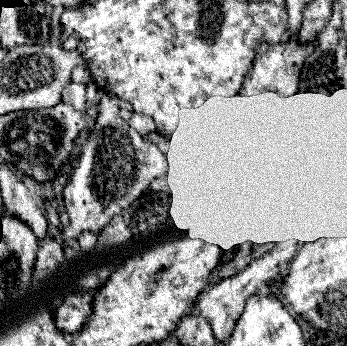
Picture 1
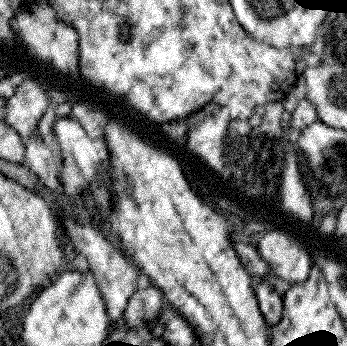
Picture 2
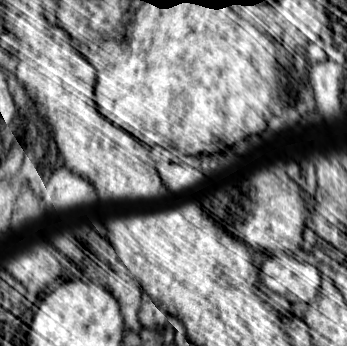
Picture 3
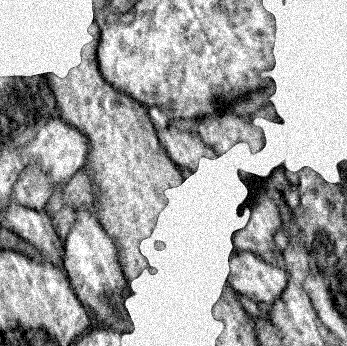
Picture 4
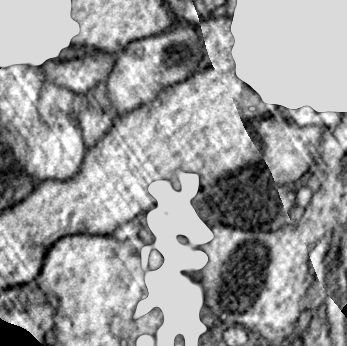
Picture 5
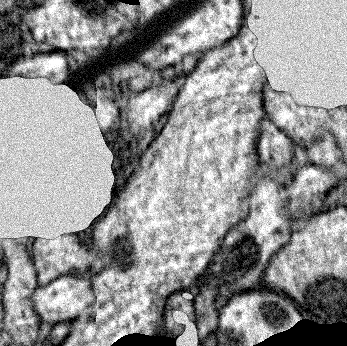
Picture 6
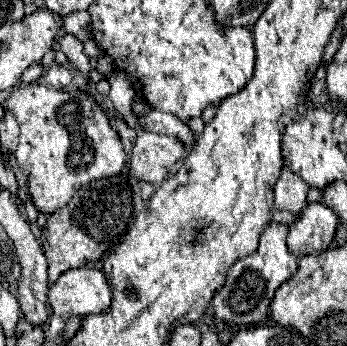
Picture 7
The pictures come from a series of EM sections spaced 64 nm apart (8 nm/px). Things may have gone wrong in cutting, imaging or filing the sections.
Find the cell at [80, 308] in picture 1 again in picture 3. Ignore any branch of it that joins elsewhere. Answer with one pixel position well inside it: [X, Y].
[296, 331]

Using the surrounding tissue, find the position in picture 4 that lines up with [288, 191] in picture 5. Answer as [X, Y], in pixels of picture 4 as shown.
[274, 190]

